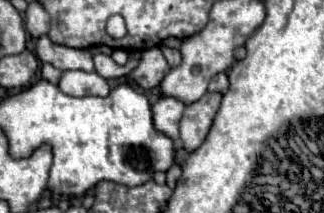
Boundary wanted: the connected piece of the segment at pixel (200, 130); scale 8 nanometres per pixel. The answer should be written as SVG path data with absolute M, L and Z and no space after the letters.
M205 93L199 101L189 103L185 107L179 129L187 151L195 151L205 141L213 117L219 109L219 103L221 103L221 93Z

